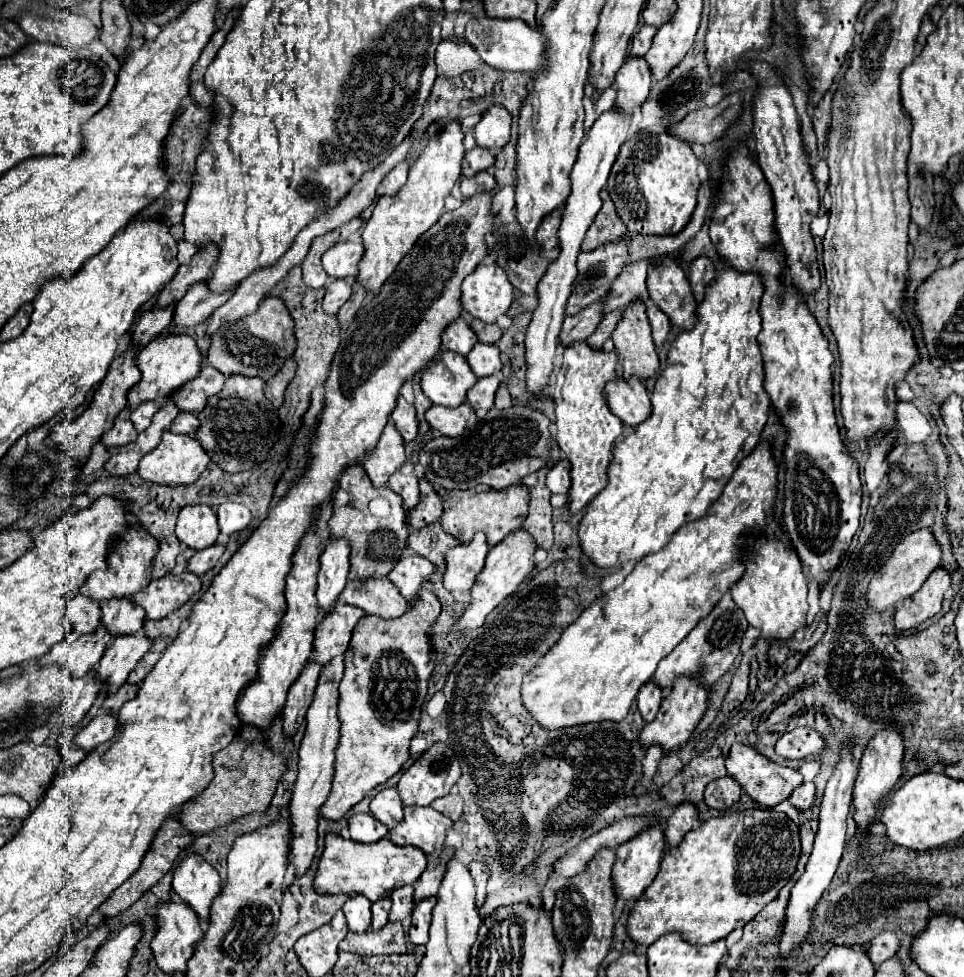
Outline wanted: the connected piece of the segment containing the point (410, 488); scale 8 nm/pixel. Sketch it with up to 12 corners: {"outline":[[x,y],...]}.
{"outline":[[405,462],[391,478],[389,488],[403,498],[403,506],[419,502],[419,478]]}

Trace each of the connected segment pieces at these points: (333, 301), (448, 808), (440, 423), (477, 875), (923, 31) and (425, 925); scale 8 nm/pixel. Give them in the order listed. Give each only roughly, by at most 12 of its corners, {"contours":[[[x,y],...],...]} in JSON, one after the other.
{"contours":[[[333,280],[327,286],[323,310],[337,314],[351,296],[349,280]],[[453,790],[435,800],[431,808],[457,822],[463,798]],[[431,406],[425,418],[443,436],[461,436],[477,422],[475,410]],[[471,862],[469,872],[475,880],[477,894],[485,892],[489,868],[483,862]],[[926,14],[922,21],[915,52],[921,52],[927,36],[936,26]],[[423,898],[411,914],[409,940],[427,944],[435,898]]]}

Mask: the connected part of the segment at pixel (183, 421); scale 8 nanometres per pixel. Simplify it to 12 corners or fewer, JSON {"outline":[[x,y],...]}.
{"outline":[[179,412],[169,430],[195,434],[199,420],[191,412]]}

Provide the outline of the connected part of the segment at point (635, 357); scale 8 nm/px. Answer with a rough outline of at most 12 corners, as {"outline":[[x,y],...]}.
{"outline":[[645,304],[625,306],[611,334],[625,380],[655,376]]}

